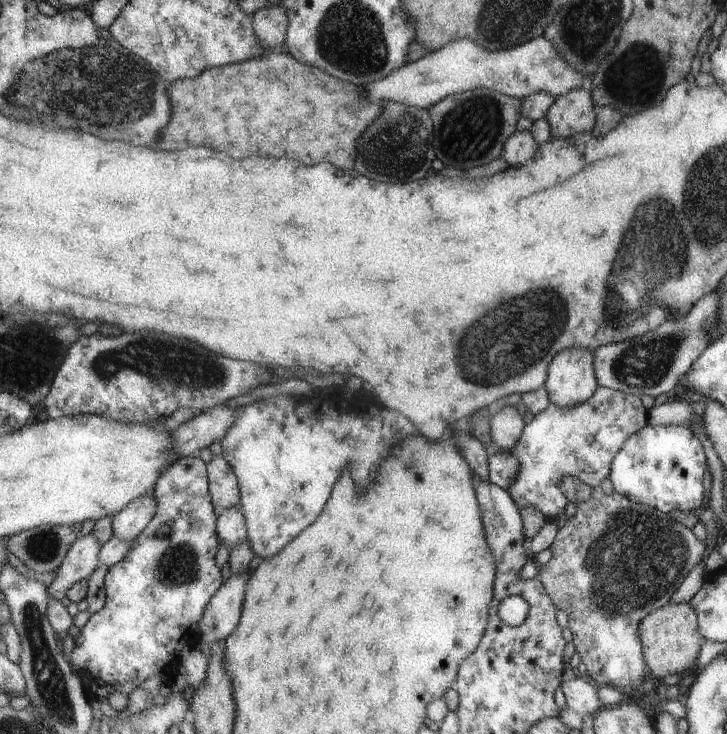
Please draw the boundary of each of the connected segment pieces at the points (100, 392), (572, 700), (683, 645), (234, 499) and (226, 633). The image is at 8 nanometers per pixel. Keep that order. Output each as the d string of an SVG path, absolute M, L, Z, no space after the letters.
M129 332L117 338L93 334L79 338L71 346L57 372L55 386L41 406L49 420L91 414L123 426L147 424L159 418L169 420L177 408L209 412L259 384L271 384L271 376L259 364L225 358L185 338L177 340L149 332L147 344L147 332Z
M581 676L563 682L561 690L567 698L567 708L571 708L573 712L577 712L581 716L591 716L603 706L597 696L599 686L591 686L589 682L581 680Z
M667 604L641 620L639 636L643 638L643 656L647 660L647 666L653 678L679 674L679 672L683 674L683 670L695 664L695 658L699 652L699 634L701 634L697 632L695 614L697 612L689 604L677 604L677 606Z
M223 454L213 456L213 460L209 462L209 478L211 478L211 494L219 516L241 504L243 492L239 476Z
M251 570L243 574L231 574L231 578L219 588L213 602L209 604L203 620L201 620L201 634L203 634L203 648L209 648L217 642L223 642L231 636L241 620L241 610L245 602L245 592L249 590Z

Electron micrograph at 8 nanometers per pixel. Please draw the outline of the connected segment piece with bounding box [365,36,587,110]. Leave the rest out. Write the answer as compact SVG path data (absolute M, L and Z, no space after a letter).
M537 36L535 40L529 40L521 46L497 52L485 50L483 46L471 40L453 40L451 44L435 52L429 52L415 62L407 62L403 68L397 68L387 78L371 82L369 86L365 86L365 90L371 102L383 100L427 110L445 96L453 96L475 88L495 90L503 96L519 100L525 100L529 94L549 94L553 100L557 100L559 96L585 86L587 86L585 74L575 66L571 66L559 54L555 42Z

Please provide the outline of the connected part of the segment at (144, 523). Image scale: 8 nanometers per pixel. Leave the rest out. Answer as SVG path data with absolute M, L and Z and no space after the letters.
M155 494L133 500L127 508L123 508L121 514L115 516L115 534L135 542L151 526L157 512L159 500L155 498Z

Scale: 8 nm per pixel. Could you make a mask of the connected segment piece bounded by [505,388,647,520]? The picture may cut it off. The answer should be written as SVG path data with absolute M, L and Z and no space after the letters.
M597 388L587 402L571 408L559 408L549 402L545 410L523 428L513 450L505 452L513 454L521 464L521 472L507 492L519 508L533 504L545 518L553 520L565 504L565 496L557 488L559 480L563 476L573 476L597 488L599 482L611 474L611 462L619 448L643 426L647 426L647 408L643 400L611 388Z

